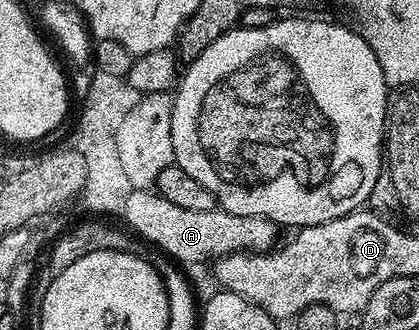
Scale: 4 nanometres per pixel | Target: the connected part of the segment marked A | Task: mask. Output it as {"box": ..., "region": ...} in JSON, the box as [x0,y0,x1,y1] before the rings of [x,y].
{"box":[120,189,279,266],"region":[[[150,189],[127,193],[120,213],[144,240],[151,241],[170,256],[167,258],[183,266],[194,265],[197,261],[210,263],[230,253],[264,253],[275,248],[279,240],[279,226],[263,217],[232,215],[221,207],[212,211],[188,211],[185,207],[176,207],[176,203],[168,203],[168,199]]]}

